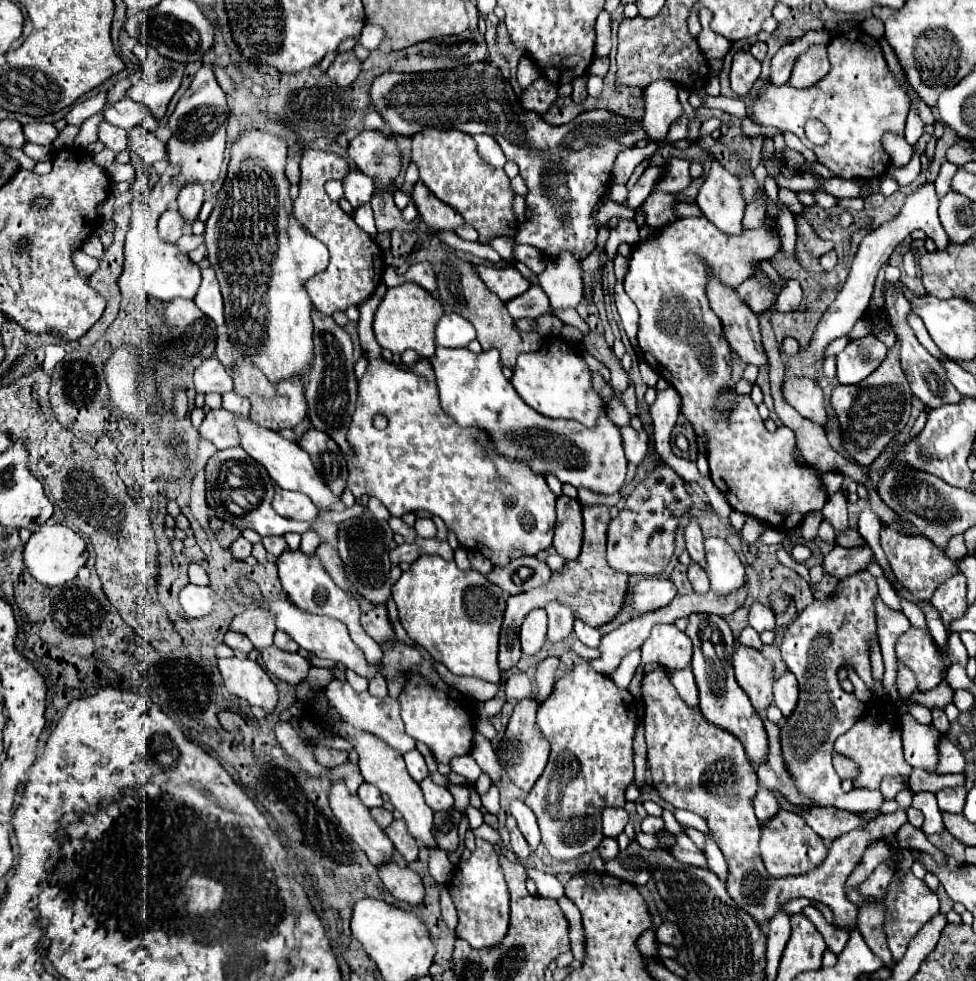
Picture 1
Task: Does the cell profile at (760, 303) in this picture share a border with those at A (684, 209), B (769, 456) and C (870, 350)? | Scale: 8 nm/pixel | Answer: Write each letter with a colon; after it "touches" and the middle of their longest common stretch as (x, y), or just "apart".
A: apart
B: touches (742, 282)
C: apart

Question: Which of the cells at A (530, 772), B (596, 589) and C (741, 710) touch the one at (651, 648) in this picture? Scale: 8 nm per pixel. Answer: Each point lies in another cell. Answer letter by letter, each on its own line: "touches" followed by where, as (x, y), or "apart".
A: apart
B: apart
C: touches (691, 645)

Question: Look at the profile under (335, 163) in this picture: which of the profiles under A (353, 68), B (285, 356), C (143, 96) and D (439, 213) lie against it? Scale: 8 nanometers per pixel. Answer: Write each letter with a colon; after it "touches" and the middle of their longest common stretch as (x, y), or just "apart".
A: apart
B: touches (318, 240)
C: apart
D: apart

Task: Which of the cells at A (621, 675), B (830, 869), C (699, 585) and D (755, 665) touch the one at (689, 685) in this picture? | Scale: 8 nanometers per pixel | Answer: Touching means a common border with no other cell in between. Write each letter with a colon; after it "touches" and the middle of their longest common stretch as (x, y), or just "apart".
A: apart
B: touches (679, 694)
C: apart
D: apart

